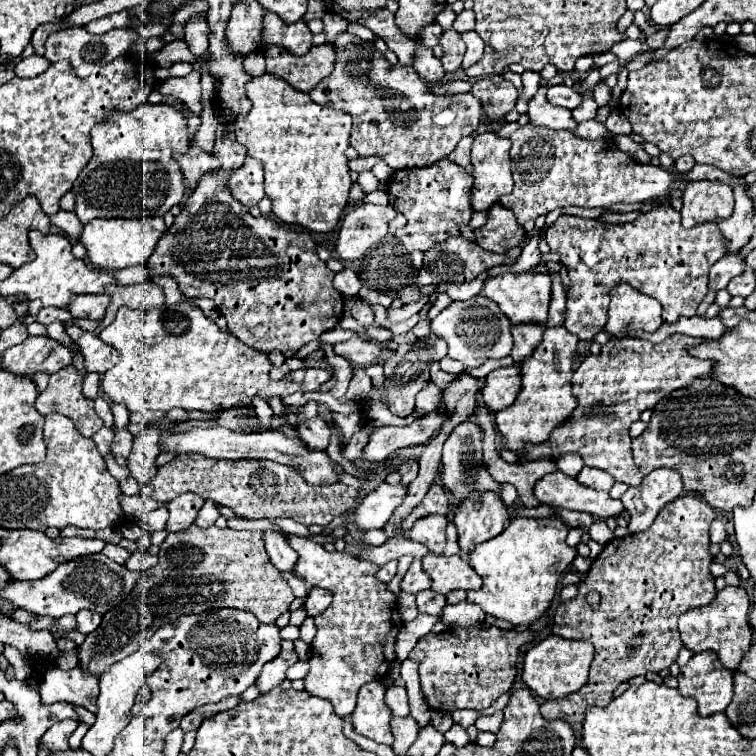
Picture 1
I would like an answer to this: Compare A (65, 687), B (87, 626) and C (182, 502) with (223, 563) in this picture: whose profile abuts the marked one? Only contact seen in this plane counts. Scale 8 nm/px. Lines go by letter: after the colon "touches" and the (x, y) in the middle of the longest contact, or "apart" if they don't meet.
A: touches (88, 672)
B: touches (97, 627)
C: touches (181, 530)

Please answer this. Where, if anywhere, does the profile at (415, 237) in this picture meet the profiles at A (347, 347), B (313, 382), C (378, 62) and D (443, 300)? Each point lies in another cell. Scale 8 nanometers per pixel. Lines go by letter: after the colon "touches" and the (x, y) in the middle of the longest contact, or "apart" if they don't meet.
A: apart
B: apart
C: touches (421, 166)
D: apart

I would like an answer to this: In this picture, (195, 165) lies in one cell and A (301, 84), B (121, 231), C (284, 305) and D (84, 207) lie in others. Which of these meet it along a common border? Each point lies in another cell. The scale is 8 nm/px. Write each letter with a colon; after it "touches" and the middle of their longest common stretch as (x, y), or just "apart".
A: apart
B: apart
C: touches (210, 172)
D: touches (179, 165)

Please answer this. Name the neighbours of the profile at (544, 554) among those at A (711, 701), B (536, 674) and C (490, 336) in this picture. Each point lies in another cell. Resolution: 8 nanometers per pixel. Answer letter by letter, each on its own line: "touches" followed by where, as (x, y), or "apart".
A: apart
B: apart
C: apart

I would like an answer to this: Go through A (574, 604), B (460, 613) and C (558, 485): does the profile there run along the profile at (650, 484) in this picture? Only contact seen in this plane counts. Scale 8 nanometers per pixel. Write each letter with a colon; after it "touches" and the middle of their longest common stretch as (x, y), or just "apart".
A: touches (657, 515)
B: apart
C: touches (623, 505)

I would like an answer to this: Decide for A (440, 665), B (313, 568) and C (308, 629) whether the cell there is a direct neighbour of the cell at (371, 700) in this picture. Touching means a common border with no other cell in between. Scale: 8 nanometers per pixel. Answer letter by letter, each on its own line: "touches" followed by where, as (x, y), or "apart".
A: apart
B: touches (359, 691)
C: apart

